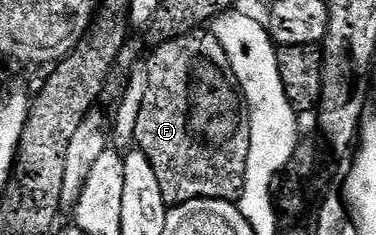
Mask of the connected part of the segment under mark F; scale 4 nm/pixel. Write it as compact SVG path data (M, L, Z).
M199 31L166 41L151 53L154 54L150 61L145 62L148 95L144 95L144 107L140 107L140 119L136 119L134 141L152 163L167 206L183 205L196 199L229 201L237 198L246 183L250 116L224 47L220 47L213 32Z

